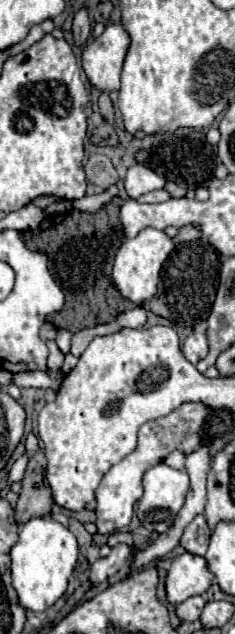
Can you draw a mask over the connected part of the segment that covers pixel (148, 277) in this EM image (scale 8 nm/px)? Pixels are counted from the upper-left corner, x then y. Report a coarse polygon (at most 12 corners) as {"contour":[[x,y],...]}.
{"contour":[[155,228],[125,240],[113,284],[135,304],[155,296],[173,240]]}

